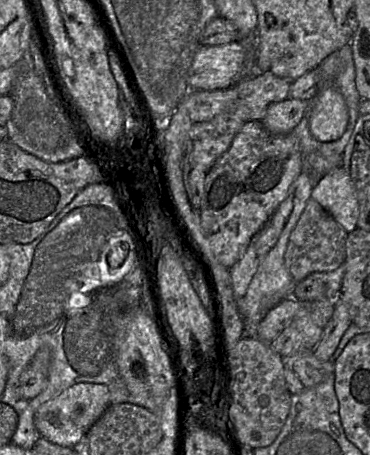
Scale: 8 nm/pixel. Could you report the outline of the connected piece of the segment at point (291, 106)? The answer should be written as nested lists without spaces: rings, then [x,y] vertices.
[[[287,98],[270,104],[262,123],[274,135],[289,134],[306,116],[308,108],[307,101]]]

